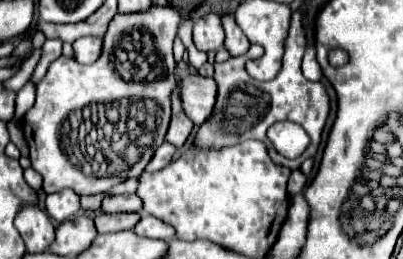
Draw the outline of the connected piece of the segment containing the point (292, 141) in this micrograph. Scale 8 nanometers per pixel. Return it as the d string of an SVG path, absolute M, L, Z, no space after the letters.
M290 121L274 123L267 130L267 137L278 153L289 159L300 156L309 144L309 137L305 130Z

